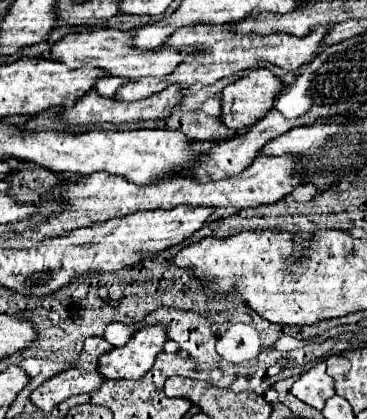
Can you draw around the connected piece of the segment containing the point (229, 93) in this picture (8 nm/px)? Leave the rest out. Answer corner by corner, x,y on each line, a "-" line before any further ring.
252,69
250,75
230,83
222,93
222,121
226,127
240,131
256,125
274,99
282,93
284,83
270,69

